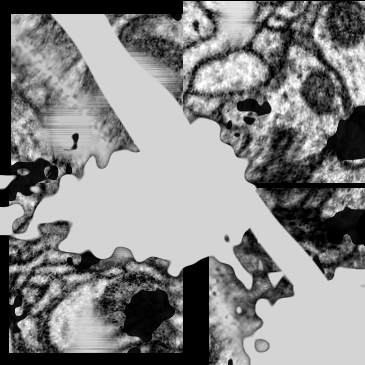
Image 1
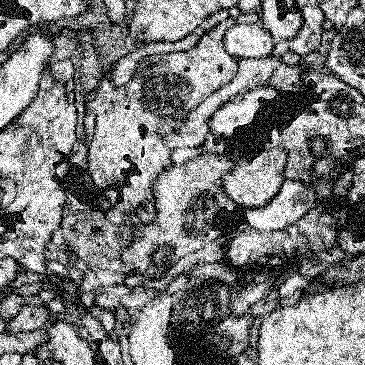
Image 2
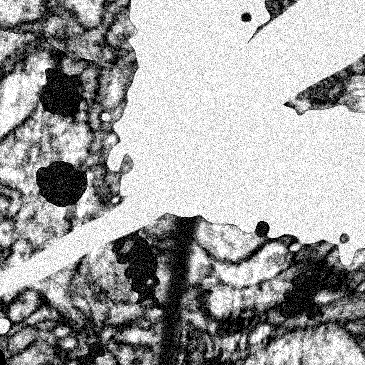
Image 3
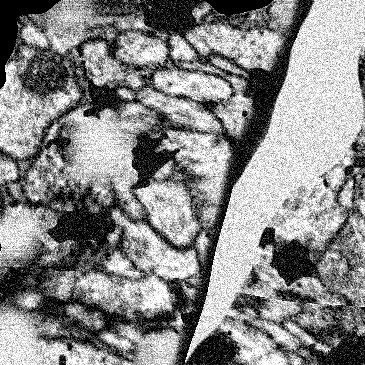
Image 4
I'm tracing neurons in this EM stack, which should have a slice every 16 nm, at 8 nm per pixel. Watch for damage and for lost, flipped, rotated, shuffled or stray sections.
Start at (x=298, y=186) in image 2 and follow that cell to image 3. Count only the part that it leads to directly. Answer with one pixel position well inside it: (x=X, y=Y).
(x=273, y=260)

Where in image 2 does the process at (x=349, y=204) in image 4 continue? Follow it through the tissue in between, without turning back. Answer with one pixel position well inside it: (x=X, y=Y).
(x=89, y=122)

